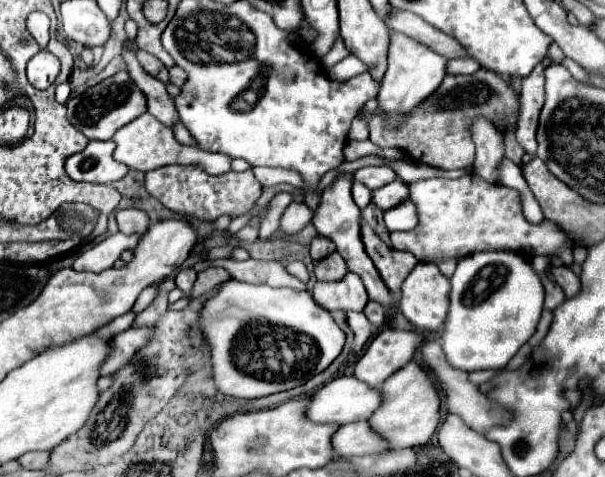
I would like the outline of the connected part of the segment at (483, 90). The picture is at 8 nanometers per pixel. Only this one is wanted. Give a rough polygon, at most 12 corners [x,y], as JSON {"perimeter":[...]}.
{"perimeter":[[496,72],[448,74],[398,126],[366,116],[372,144],[416,164],[470,168],[478,116],[516,128],[520,98]]}

